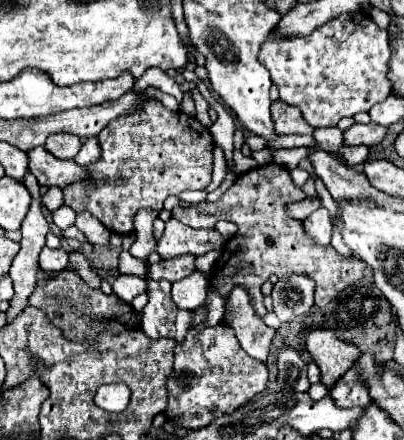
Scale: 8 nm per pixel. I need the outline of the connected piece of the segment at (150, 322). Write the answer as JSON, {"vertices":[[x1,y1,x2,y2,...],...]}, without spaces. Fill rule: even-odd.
{"vertices":[[148,280,148,304,142,310,142,332,150,340,172,338,176,336,176,304,170,296,170,282,166,280]]}

